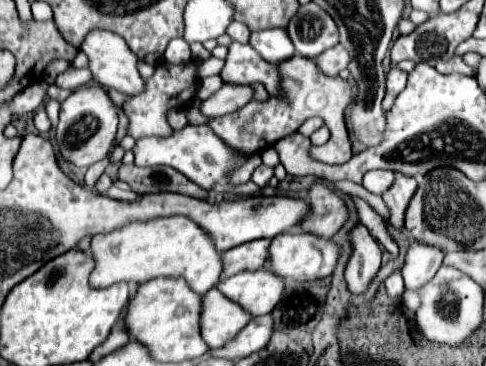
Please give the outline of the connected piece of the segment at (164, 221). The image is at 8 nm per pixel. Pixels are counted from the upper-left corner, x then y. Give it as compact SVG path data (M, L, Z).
M167 216L167 218L155 218L149 222L133 222L125 228L113 230L109 234L97 234L91 240L91 256L95 258L95 268L91 272L91 288L107 288L113 282L135 282L143 284L153 278L179 278L187 280L189 288L197 294L205 294L209 288L213 288L219 282L221 274L221 256L215 250L211 238L189 218L185 216Z

